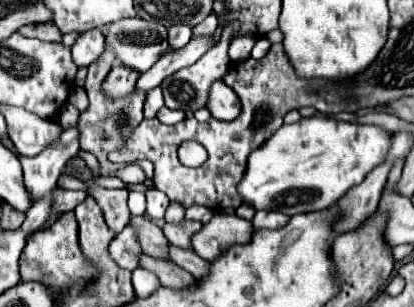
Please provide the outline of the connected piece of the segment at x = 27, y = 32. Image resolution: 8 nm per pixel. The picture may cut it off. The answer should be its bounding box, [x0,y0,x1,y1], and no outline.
[18,21,62,43]

